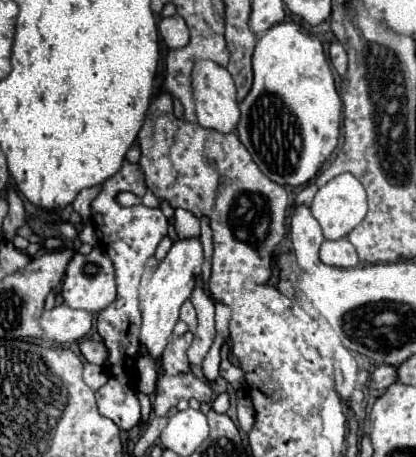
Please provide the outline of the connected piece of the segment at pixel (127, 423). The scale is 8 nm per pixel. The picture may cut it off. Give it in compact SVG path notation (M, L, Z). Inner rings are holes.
M124 161L122 169L102 185L102 193L92 203L92 221L102 233L102 245L114 263L116 285L118 285L116 301L112 305L108 305L104 311L100 311L98 325L96 325L98 333L104 341L104 347L108 349L104 369L110 375L108 383L96 391L96 403L98 403L100 415L112 419L122 431L130 431L140 421L140 401L136 397L136 387L134 387L134 377L136 377L134 363L136 363L136 355L140 349L140 343L138 343L138 329L140 329L138 287L140 287L140 277L144 273L146 261L154 255L158 243L168 233L168 219L164 217L164 213L160 209L150 209L144 205L122 207L116 201L116 197L122 191L132 191L138 197L144 195L146 185L144 185L144 175L138 169L138 165Z

